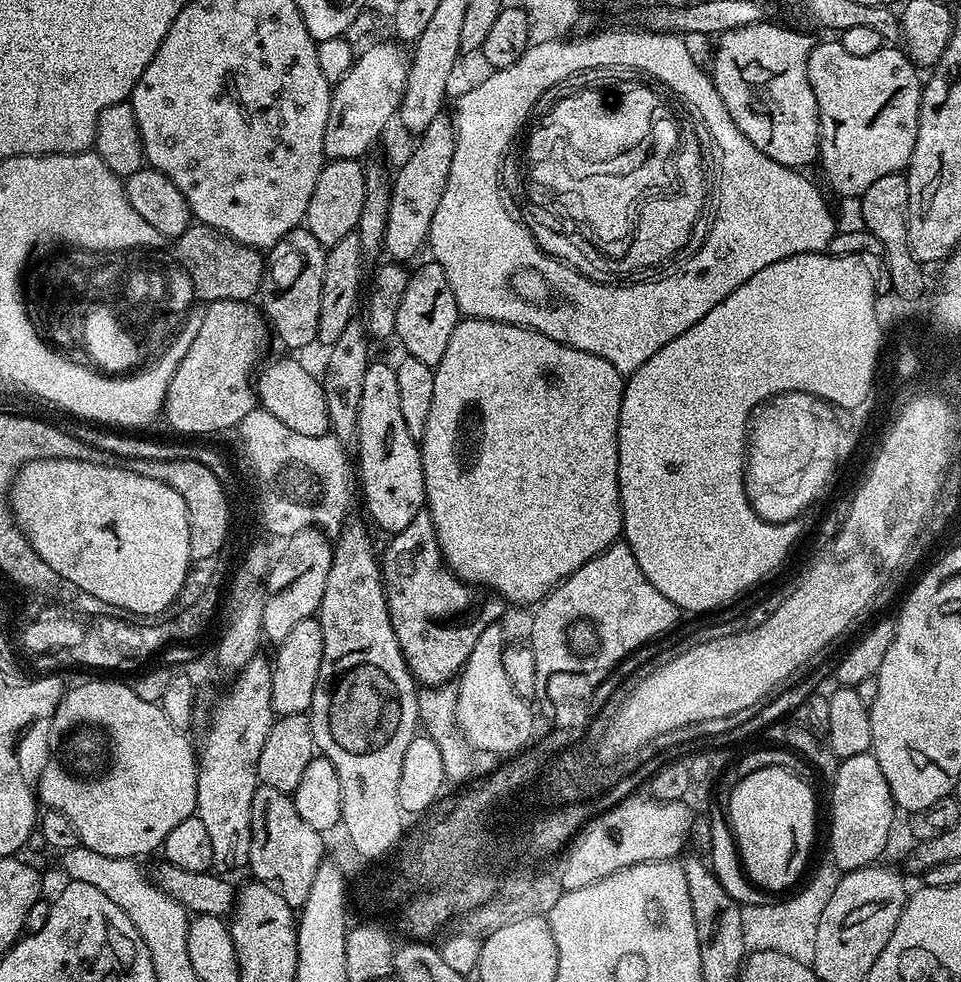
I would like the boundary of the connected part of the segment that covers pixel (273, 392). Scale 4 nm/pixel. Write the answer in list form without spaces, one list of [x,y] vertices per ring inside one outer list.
[[[276,360],[262,372],[255,377],[254,387],[263,411],[274,414],[274,418],[278,418],[282,426],[290,426],[290,430],[311,436],[329,435],[330,414],[326,414],[326,394],[317,377],[315,380],[296,360]]]

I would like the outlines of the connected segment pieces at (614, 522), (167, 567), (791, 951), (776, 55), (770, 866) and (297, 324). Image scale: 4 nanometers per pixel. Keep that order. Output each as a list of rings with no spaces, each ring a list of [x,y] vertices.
[[[471,318],[461,319],[460,323],[454,326],[454,334],[450,334],[450,343],[446,345],[446,354],[442,362],[434,365],[434,398],[430,402],[430,418],[426,418],[426,434],[418,441],[420,446],[420,462],[424,471],[424,498],[426,501],[426,511],[433,520],[434,530],[438,538],[440,552],[449,568],[460,577],[461,580],[473,585],[483,586],[491,590],[497,596],[504,597],[509,605],[529,604],[535,605],[544,599],[553,588],[557,587],[574,570],[578,570],[586,562],[590,562],[598,554],[602,554],[610,545],[617,543],[621,539],[624,531],[624,511],[620,505],[620,479],[618,478],[618,434],[620,433],[620,407],[624,397],[625,377],[606,358],[598,358],[594,354],[586,354],[577,348],[571,348],[565,344],[554,342],[546,338],[540,332],[532,328],[523,328],[517,324],[507,324],[506,322],[494,322],[493,320],[474,320]]]
[[[50,458],[49,460],[31,460],[29,464],[22,464],[16,479],[12,481],[10,489],[10,507],[16,524],[28,528],[28,536],[32,536],[32,544],[40,548],[40,556],[52,564],[52,568],[60,568],[61,578],[73,589],[89,592],[96,598],[102,599],[113,606],[121,607],[133,617],[156,618],[164,614],[172,603],[179,598],[183,584],[187,580],[189,569],[193,563],[188,561],[188,528],[192,524],[188,517],[186,498],[178,494],[170,486],[158,482],[154,478],[146,478],[142,474],[132,471],[131,467],[115,468],[105,462],[86,462],[85,460],[71,460],[70,458]]]
[[[824,856],[814,870],[808,884],[790,898],[779,902],[773,900],[766,905],[746,905],[740,907],[742,938],[745,951],[749,953],[774,950],[786,954],[795,961],[811,965],[818,920],[822,910],[830,900],[841,878],[841,870],[830,856]]]
[[[768,23],[721,32],[715,41],[716,53],[712,56],[710,75],[734,126],[738,126],[748,141],[759,152],[766,154],[766,158],[787,168],[804,170],[807,164],[815,165],[820,154],[818,106],[808,77],[808,56],[814,47],[814,40],[792,28]]]
[[[786,768],[754,770],[735,781],[726,805],[727,821],[748,880],[772,894],[780,894],[803,874],[816,836],[816,796],[794,773]]]
[[[301,226],[286,234],[266,256],[264,281],[260,283],[258,304],[262,314],[270,325],[271,331],[288,348],[308,348],[317,343],[318,310],[322,306],[322,274],[326,274],[326,258],[328,253],[325,245],[310,234],[307,227]]]

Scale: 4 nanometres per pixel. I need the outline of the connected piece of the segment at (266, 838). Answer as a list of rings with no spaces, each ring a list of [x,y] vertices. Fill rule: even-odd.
[[[257,787],[252,803],[252,845],[248,868],[255,879],[261,884],[270,886],[278,895],[291,906],[293,910],[304,907],[306,898],[310,894],[310,886],[314,886],[314,874],[318,874],[320,861],[325,859],[325,837],[314,826],[302,822],[302,814],[298,814],[296,801],[289,793],[279,792],[273,788]]]

